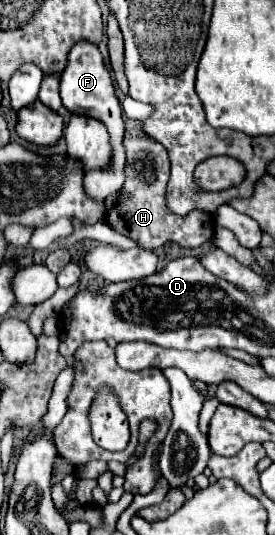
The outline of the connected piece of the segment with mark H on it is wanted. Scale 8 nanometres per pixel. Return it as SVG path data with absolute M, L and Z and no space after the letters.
M140 128L126 132L124 146L128 154L126 182L124 182L128 200L110 208L104 222L112 230L130 236L138 246L148 248L148 250L156 250L164 246L166 242L176 242L182 248L198 248L204 242L212 240L214 236L212 214L190 212L188 216L176 216L176 214L170 214L170 210L166 208L164 196L166 196L166 182L170 174L170 160L168 160L166 148L154 140L148 140L148 136Z

